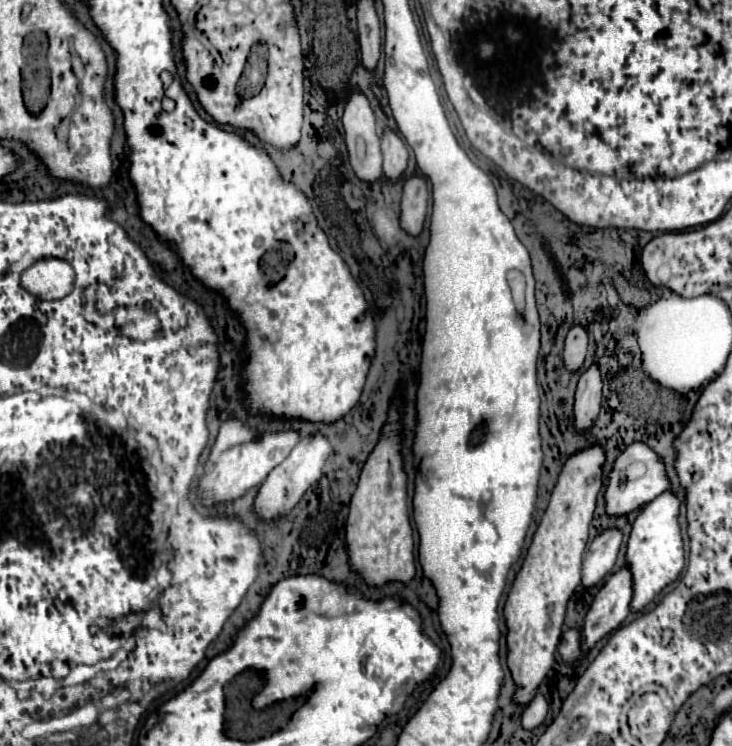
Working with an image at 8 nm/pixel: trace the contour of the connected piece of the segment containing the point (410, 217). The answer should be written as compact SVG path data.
M413 176L413 178L405 180L405 184L403 184L401 216L399 216L401 228L411 236L419 236L425 226L425 216L427 216L425 178Z

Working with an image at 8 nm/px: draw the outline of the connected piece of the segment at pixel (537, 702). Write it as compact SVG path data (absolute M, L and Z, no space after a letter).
M535 696L533 702L527 706L527 710L523 710L523 728L531 730L531 728L539 726L545 720L548 709L548 701L543 696Z

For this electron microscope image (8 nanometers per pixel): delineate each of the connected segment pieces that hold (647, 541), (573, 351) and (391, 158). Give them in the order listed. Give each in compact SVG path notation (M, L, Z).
M663 492L661 496L645 504L641 514L633 522L625 552L625 564L627 568L631 568L631 578L635 580L631 612L643 610L683 570L685 558L683 558L683 542L679 534L677 516L679 516L679 500L671 492Z
M573 326L567 334L565 348L563 348L563 362L569 372L577 372L583 368L587 354L587 332L581 326Z
M385 130L383 138L381 138L381 150L383 150L385 178L389 182L397 182L407 170L407 160L409 160L407 148L393 130Z

